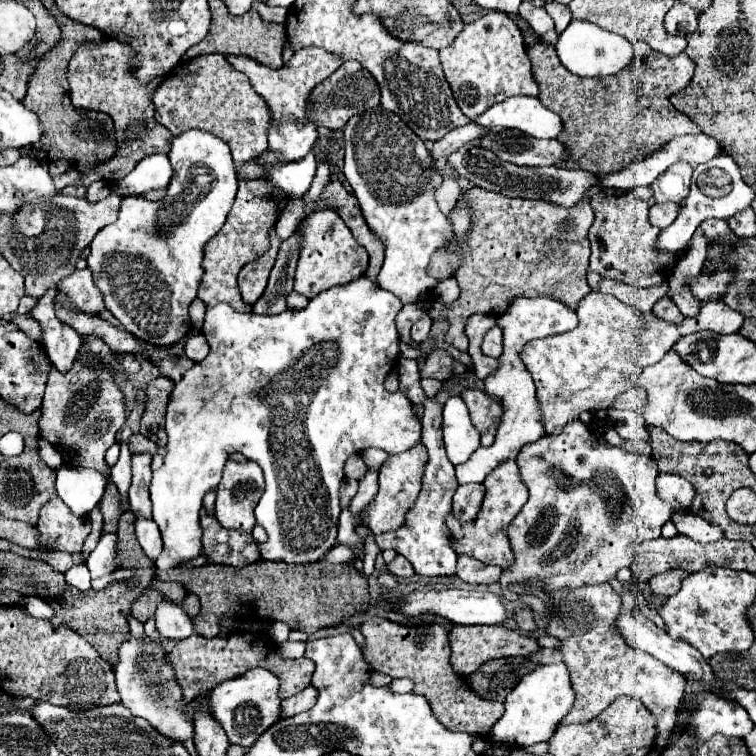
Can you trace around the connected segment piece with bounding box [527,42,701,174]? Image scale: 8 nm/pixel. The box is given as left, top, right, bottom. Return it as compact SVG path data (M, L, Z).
M537 42L535 46L527 48L527 56L529 56L531 64L533 64L533 76L535 76L537 84L539 84L539 100L541 100L541 104L543 104L543 106L547 106L549 110L557 112L557 114L561 116L561 120L563 120L563 132L559 134L559 138L557 138L557 140L561 140L561 142L569 148L571 158L569 158L565 164L559 164L559 166L565 166L565 168L583 168L583 170L589 170L591 174L597 174L597 172L605 172L605 174L609 174L609 172L619 172L619 170L623 170L625 166L633 164L633 160L637 162L637 160L645 158L647 154L657 152L661 146L665 146L665 142L669 142L669 140L671 140L671 138L675 138L675 136L685 136L685 134L695 134L695 132L699 134L699 132L701 132L701 130L699 130L699 126L697 126L697 124L695 124L689 116L685 116L685 114L681 114L679 110L675 110L675 106L669 102L671 94L675 94L675 92L683 90L683 88L691 82L691 78L693 78L695 64L693 64L693 60L689 60L689 56L687 56L687 54L665 56L665 54L661 54L661 52L655 52L655 50L653 50L649 56L643 56L643 58L639 58L639 56L637 56L637 58L633 58L633 60L631 60L631 64L629 64L625 70L621 70L619 74L615 74L615 76L605 76L605 78L581 78L581 76L571 74L565 66L561 66L561 62L559 62L559 58L557 58L557 54L555 54L555 48L553 48L553 46L547 46L547 44L543 44L543 42Z

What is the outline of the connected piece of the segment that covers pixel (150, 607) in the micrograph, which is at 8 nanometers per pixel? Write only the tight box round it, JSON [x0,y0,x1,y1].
[131,588,163,622]

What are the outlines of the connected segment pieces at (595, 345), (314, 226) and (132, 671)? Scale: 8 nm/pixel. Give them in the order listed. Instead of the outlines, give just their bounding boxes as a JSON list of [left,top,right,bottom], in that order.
[[521,292,745,434],[295,210,369,300],[115,634,195,742]]

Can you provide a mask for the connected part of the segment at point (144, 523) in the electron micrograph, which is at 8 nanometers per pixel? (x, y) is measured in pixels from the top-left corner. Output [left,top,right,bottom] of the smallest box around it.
[135,518,163,560]

